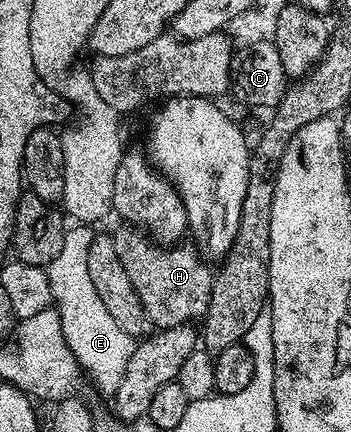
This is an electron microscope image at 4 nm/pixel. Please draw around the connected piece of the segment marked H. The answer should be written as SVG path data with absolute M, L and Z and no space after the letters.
M119 226L117 230L114 229L113 235L115 237L115 249L117 250L117 258L121 262L121 266L125 266L125 274L129 274L129 282L133 282L133 290L137 290L137 298L141 298L141 306L145 306L145 314L151 319L152 325L156 329L160 328L176 328L182 324L190 325L191 320L196 322L202 321L207 314L207 307L209 306L209 298L211 297L211 281L213 279L213 268L210 263L194 247L183 248L184 246L164 246L155 243L146 232L140 230L135 226Z

